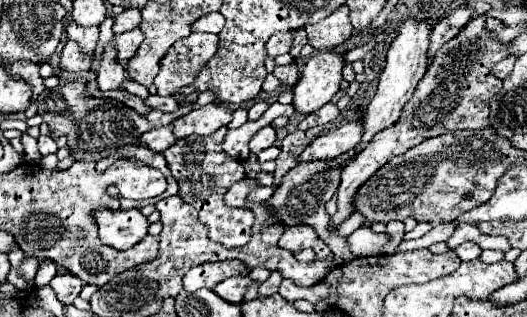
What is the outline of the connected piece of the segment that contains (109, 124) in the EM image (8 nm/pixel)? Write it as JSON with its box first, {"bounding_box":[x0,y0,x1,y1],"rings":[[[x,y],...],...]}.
{"bounding_box":[36,82,192,162],"rings":[[[68,82],[68,84],[58,84],[52,90],[44,90],[36,98],[38,108],[42,110],[44,122],[50,126],[50,130],[56,136],[66,136],[68,138],[68,148],[72,152],[74,160],[82,162],[98,162],[104,156],[116,154],[120,148],[126,144],[134,142],[140,134],[162,128],[170,124],[174,118],[184,116],[186,112],[192,110],[190,104],[182,104],[174,114],[164,114],[160,110],[150,110],[148,114],[138,114],[136,110],[128,108],[126,104],[110,98],[88,98],[84,96],[84,82]]]}

